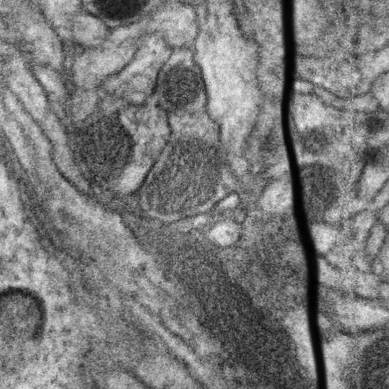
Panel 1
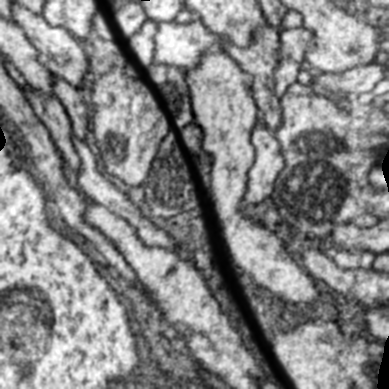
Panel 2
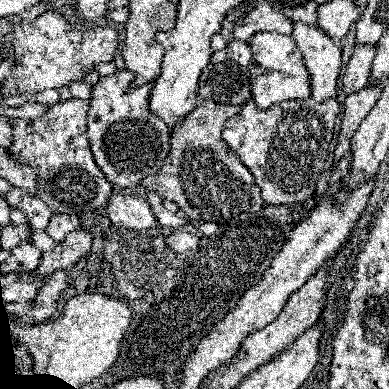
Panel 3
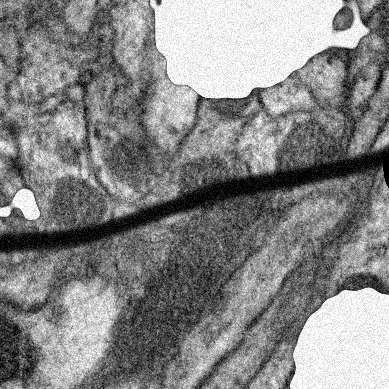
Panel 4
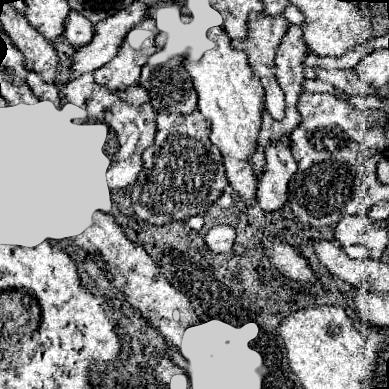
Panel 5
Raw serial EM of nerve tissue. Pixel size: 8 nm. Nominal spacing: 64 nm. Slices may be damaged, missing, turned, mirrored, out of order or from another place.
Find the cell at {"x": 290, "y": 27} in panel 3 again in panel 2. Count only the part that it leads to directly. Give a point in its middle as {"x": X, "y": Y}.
{"x": 185, "y": 44}

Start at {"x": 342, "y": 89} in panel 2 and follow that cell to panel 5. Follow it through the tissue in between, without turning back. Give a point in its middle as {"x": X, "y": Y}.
{"x": 379, "y": 68}

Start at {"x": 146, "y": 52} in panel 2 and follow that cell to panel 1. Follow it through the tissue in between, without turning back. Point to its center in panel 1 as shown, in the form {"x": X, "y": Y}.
{"x": 137, "y": 80}

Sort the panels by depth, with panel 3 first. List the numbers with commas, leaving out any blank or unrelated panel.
3, 4, 1, 5, 2

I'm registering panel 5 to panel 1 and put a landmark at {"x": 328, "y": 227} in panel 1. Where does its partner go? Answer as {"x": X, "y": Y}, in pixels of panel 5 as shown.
{"x": 347, "y": 218}

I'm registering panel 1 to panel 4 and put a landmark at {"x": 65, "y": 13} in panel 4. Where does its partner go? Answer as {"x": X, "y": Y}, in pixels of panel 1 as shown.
{"x": 306, "y": 11}

